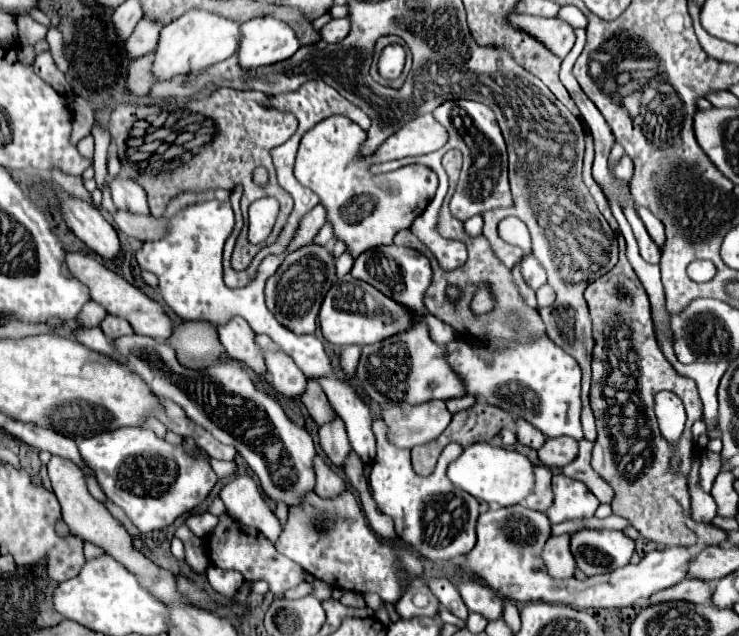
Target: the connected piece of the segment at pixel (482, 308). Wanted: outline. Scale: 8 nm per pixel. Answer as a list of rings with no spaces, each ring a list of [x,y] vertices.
[[[488,283],[478,285],[470,307],[477,315],[488,313],[488,311],[494,309],[494,297],[492,297],[492,289],[490,289]]]

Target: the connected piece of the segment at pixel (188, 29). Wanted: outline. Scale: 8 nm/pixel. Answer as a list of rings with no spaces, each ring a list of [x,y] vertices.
[[[188,11],[182,17],[168,23],[158,39],[152,63],[152,77],[162,83],[170,81],[176,75],[188,75],[196,71],[204,71],[228,57],[232,57],[238,49],[238,31],[240,23],[230,21],[226,17],[218,17],[206,11]]]

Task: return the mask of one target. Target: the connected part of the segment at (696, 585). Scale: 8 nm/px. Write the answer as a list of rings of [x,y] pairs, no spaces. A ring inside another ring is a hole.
[[[686,579],[680,585],[672,585],[670,589],[662,589],[662,593],[654,593],[646,605],[656,605],[662,601],[688,601],[688,603],[708,603],[712,587],[706,581]]]

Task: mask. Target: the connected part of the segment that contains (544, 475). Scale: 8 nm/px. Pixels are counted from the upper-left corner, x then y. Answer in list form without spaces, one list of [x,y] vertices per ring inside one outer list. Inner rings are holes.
[[[536,465],[536,485],[534,485],[534,493],[526,497],[524,505],[534,509],[534,511],[542,511],[546,513],[554,501],[554,495],[552,495],[552,473],[546,465]]]

